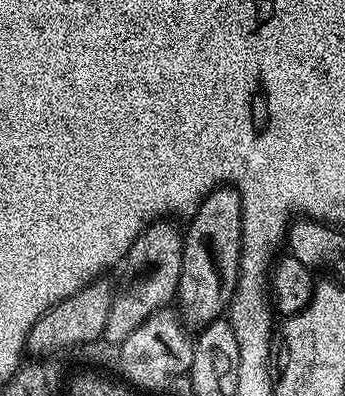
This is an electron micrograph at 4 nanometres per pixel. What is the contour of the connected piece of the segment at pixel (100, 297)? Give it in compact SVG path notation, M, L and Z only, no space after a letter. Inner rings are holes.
M97 279L82 287L74 295L62 299L58 304L51 305L46 312L30 327L28 332L27 352L41 359L52 358L55 352L84 344L88 340L98 340L104 336L106 319L110 319L110 309L114 296L113 286L107 285L107 280Z

